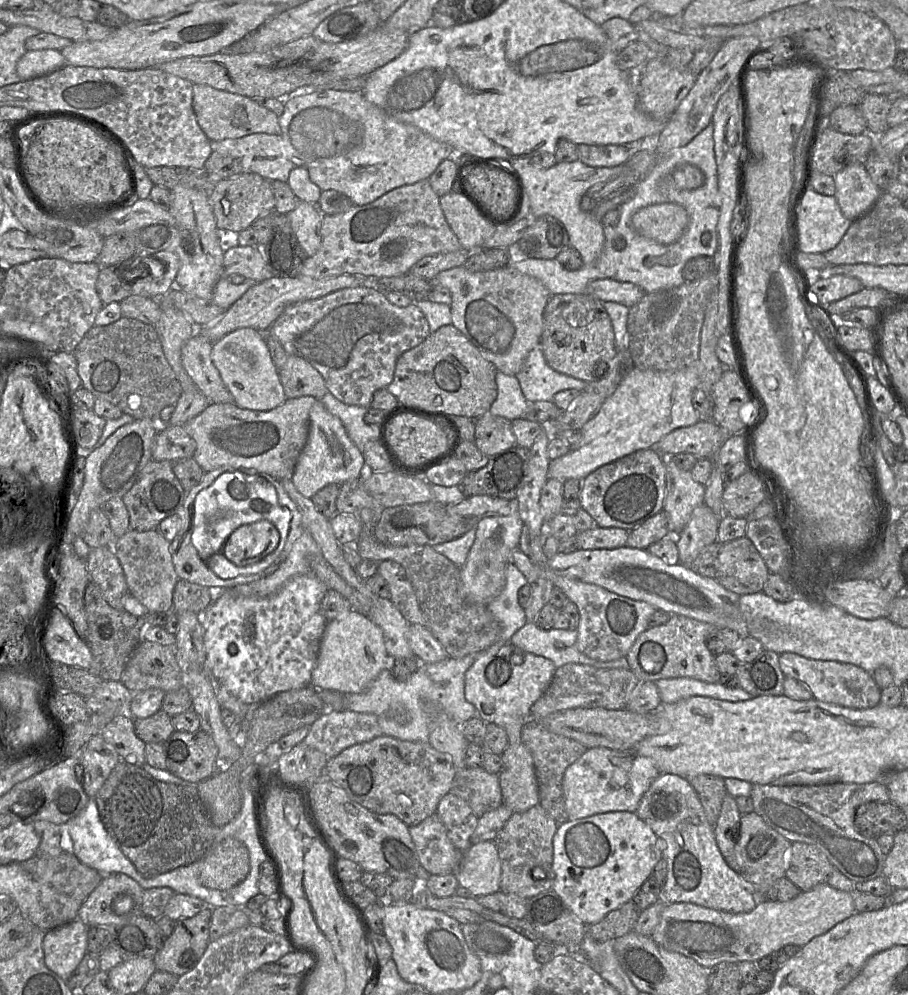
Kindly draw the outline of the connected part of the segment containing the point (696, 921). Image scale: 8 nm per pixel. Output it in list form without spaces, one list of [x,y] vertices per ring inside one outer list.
[[[823,883],[809,891],[800,892],[797,897],[790,901],[766,900],[758,903],[752,911],[739,914],[715,910],[693,903],[666,904],[651,938],[664,949],[683,954],[707,969],[721,962],[737,964],[742,961],[751,961],[756,963],[767,955],[783,950],[787,945],[803,947],[814,937],[828,932],[835,925],[849,918],[856,912],[853,900],[854,893],[841,891],[828,883]]]

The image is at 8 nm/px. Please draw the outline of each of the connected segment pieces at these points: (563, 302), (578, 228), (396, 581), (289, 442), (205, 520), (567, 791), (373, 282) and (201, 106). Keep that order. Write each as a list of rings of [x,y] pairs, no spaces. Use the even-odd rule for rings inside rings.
[[[587,293],[551,295],[544,311],[540,345],[549,366],[587,383],[603,378],[615,358],[615,334],[602,301]]]
[[[512,158],[509,160],[513,170],[520,176],[529,203],[532,217],[551,215],[560,220],[569,234],[570,246],[581,255],[584,265],[595,262],[604,248],[604,226],[593,213],[580,207],[582,196],[593,185],[616,177],[623,170],[623,165],[614,167],[588,166],[580,160],[558,162],[550,168],[538,168],[529,158]]]
[[[395,561],[379,562],[378,574],[386,581],[390,600],[409,624],[427,627],[427,621],[419,606],[415,591],[405,569]]]
[[[312,396],[287,398],[280,406],[268,411],[243,409],[234,403],[208,403],[206,408],[189,420],[184,428],[195,440],[194,460],[205,471],[222,467],[251,468],[264,472],[277,480],[290,480],[309,434],[309,413],[317,399]]]
[[[239,471],[227,472],[219,476],[211,486],[197,496],[194,505],[194,528],[191,541],[200,557],[207,562],[210,570],[218,577],[231,579],[246,575],[244,577],[257,581],[284,549],[291,519],[291,512],[278,502],[275,488],[267,480]],[[260,520],[271,522],[278,530],[279,542],[276,549],[258,563],[242,567],[236,566],[221,553],[224,543],[240,526]]]
[[[588,749],[564,773],[563,792],[569,820],[615,811],[635,813],[642,796],[659,774],[650,758],[632,750]]]
[[[342,274],[319,279],[305,276],[295,278],[271,277],[250,287],[230,308],[225,310],[221,318],[206,327],[198,327],[197,330],[211,342],[215,342],[239,328],[251,327],[258,331],[266,332],[288,305],[308,299],[320,298],[344,288],[364,286],[378,289],[378,279],[378,277],[363,274]]]
[[[194,84],[192,105],[198,124],[210,141],[240,138],[254,133],[274,134],[279,131],[279,116],[246,96]]]

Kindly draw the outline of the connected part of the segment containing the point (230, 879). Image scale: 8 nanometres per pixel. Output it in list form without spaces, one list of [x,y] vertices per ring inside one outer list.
[[[227,838],[199,860],[199,881],[210,889],[228,890],[244,881],[249,869],[246,846],[235,838]]]

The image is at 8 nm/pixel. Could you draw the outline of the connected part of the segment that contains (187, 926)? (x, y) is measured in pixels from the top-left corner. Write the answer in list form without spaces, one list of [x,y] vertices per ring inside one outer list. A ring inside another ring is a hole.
[[[211,907],[193,917],[176,921],[176,926],[153,956],[158,971],[181,976],[192,970],[204,954],[210,939]]]

